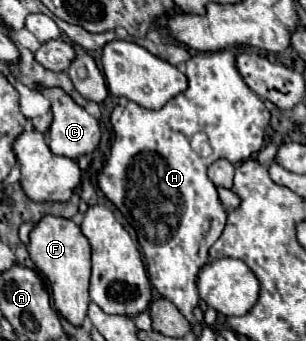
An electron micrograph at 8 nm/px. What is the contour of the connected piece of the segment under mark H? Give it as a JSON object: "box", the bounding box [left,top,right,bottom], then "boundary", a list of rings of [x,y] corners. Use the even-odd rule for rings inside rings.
{"box":[97,49,269,321],"boundary":[[[225,49],[225,51],[215,51],[215,53],[199,53],[199,55],[195,55],[195,57],[191,57],[191,59],[187,61],[187,71],[185,71],[185,73],[187,73],[187,83],[189,83],[187,89],[185,89],[183,93],[175,95],[171,101],[167,101],[167,105],[163,105],[163,109],[143,109],[143,107],[137,105],[135,101],[129,101],[127,105],[117,105],[117,107],[113,109],[113,113],[111,113],[111,125],[113,125],[115,139],[113,139],[113,143],[111,143],[111,155],[109,155],[109,159],[103,163],[103,167],[101,167],[99,173],[97,173],[97,187],[105,193],[105,197],[107,197],[121,213],[125,213],[125,217],[129,219],[129,223],[135,227],[137,239],[139,239],[139,245],[141,245],[141,251],[143,251],[145,261],[147,261],[147,271],[149,271],[149,279],[151,279],[153,287],[155,287],[165,299],[173,301],[173,303],[177,305],[177,309],[179,309],[189,321],[193,321],[193,313],[191,313],[191,311],[193,311],[193,307],[195,307],[197,301],[199,301],[199,293],[197,293],[197,273],[199,273],[199,269],[209,261],[209,253],[207,253],[207,251],[209,251],[209,247],[219,239],[219,235],[223,233],[225,219],[227,219],[227,213],[225,213],[223,205],[219,203],[217,189],[215,189],[213,181],[207,177],[207,165],[211,165],[211,163],[217,161],[217,159],[227,159],[227,161],[231,161],[231,163],[239,163],[239,161],[253,159],[253,157],[259,153],[261,145],[263,145],[265,127],[269,125],[269,111],[267,111],[267,107],[263,105],[263,101],[243,83],[241,75],[237,73],[237,69],[235,69],[235,51]],[[199,131],[203,131],[203,133],[207,135],[207,139],[211,141],[213,153],[211,153],[209,157],[199,157],[199,155],[191,149],[191,137],[193,137],[195,133],[199,133]]]}

